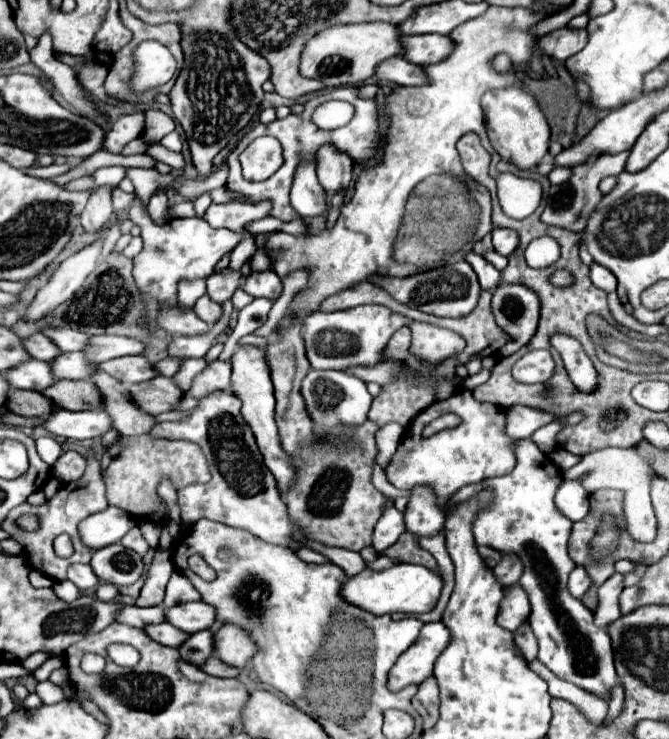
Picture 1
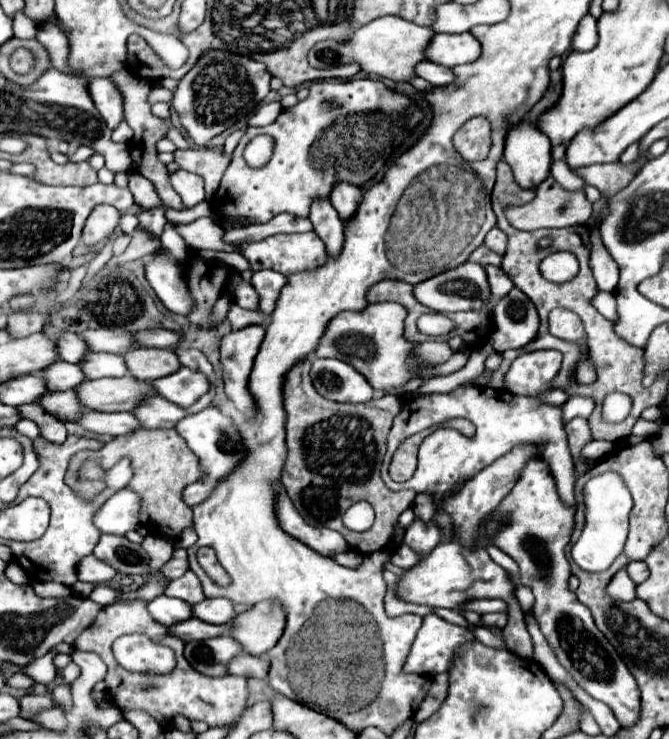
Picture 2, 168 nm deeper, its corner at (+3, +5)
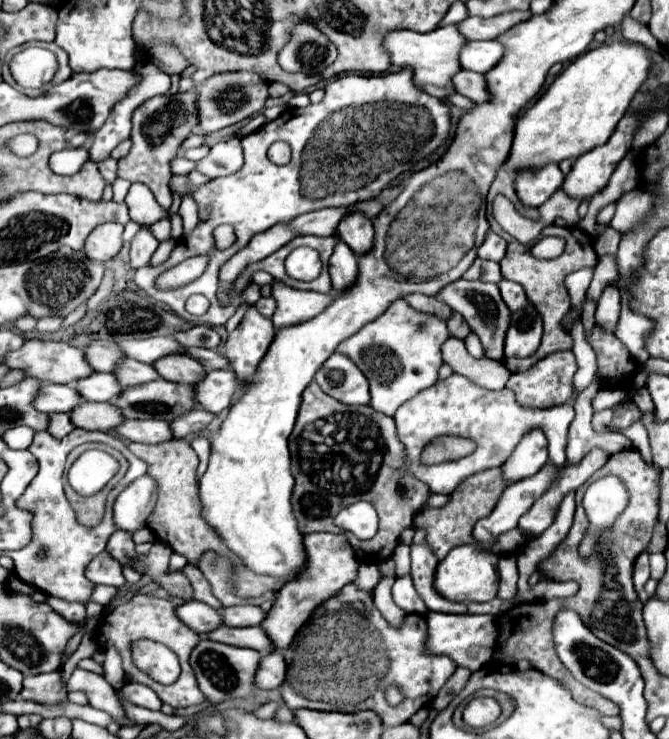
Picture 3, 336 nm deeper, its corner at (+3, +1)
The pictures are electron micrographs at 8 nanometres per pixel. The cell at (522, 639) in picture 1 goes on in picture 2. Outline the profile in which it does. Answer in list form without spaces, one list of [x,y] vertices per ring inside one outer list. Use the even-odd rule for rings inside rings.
[[[521,585],[521,587],[517,587],[515,595],[517,595],[517,601],[519,601],[519,605],[521,605],[521,611],[523,611],[525,615],[531,615],[531,611],[533,611],[533,601],[535,601],[531,589]]]

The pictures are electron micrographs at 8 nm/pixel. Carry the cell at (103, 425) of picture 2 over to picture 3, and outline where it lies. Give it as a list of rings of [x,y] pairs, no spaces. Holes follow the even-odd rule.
[[[125,421],[123,425],[119,425],[115,429],[117,435],[121,435],[127,441],[139,441],[139,443],[163,443],[163,441],[171,441],[173,433],[167,421]]]

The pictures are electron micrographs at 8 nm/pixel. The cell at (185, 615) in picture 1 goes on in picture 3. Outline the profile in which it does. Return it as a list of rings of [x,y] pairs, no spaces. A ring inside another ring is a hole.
[[[239,605],[239,607],[227,607],[221,611],[223,619],[231,627],[253,627],[261,625],[263,619],[267,617],[267,611],[255,605]]]

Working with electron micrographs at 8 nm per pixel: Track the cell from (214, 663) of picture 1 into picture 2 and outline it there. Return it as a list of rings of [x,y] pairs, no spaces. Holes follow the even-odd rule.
[[[239,653],[239,657],[233,657],[227,663],[227,671],[231,675],[241,675],[241,677],[257,677],[265,679],[269,671],[269,663],[261,657],[253,657],[247,653]]]

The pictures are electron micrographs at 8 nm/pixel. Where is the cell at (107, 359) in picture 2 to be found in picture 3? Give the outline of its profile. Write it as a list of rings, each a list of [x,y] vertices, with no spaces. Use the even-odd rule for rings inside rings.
[[[123,359],[115,375],[123,387],[135,387],[135,385],[143,385],[143,383],[159,379],[159,373],[157,369],[153,369],[153,365],[139,363],[135,359]]]

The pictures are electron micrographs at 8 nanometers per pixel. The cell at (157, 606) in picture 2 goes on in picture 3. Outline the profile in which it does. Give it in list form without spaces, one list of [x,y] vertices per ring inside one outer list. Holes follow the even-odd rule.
[[[189,601],[189,603],[179,605],[177,615],[185,625],[195,629],[199,635],[207,635],[207,633],[211,633],[211,629],[225,625],[219,609],[213,609],[199,601]]]

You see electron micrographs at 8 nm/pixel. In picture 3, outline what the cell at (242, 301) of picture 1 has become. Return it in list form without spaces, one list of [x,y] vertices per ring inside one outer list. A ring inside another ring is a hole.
[[[261,297],[255,307],[259,309],[259,313],[263,313],[265,317],[271,317],[275,313],[275,299],[273,297]]]

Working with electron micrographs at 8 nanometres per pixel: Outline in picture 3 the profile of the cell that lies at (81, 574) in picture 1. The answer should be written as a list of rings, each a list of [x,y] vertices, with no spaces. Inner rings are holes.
[[[103,551],[99,557],[95,557],[89,563],[85,575],[97,585],[103,583],[103,585],[113,585],[113,587],[123,587],[127,583],[127,579],[121,573],[119,561],[115,561],[107,551]]]

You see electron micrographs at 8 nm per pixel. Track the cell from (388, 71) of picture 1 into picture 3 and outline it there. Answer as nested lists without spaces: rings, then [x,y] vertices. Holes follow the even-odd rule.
[[[461,71],[453,77],[453,83],[461,95],[473,99],[475,103],[483,103],[491,99],[491,93],[487,93],[485,75],[479,75],[475,71]]]

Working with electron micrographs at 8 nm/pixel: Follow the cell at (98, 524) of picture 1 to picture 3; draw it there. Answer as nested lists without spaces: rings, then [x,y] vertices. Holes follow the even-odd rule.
[[[143,475],[129,483],[115,501],[115,523],[119,529],[137,531],[145,527],[151,509],[155,509],[159,487],[151,475]]]

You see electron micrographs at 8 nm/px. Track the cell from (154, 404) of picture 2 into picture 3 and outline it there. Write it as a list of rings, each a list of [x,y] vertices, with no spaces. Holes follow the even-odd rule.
[[[193,409],[181,417],[177,417],[173,423],[171,423],[171,429],[173,429],[173,435],[177,439],[185,439],[189,435],[195,435],[195,433],[201,433],[211,421],[215,419],[215,413],[207,413],[203,409]]]

